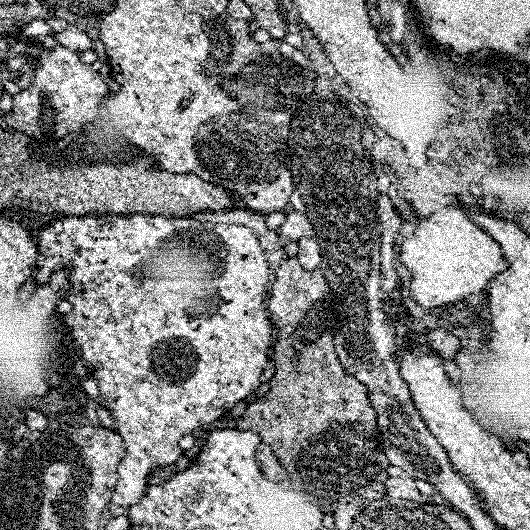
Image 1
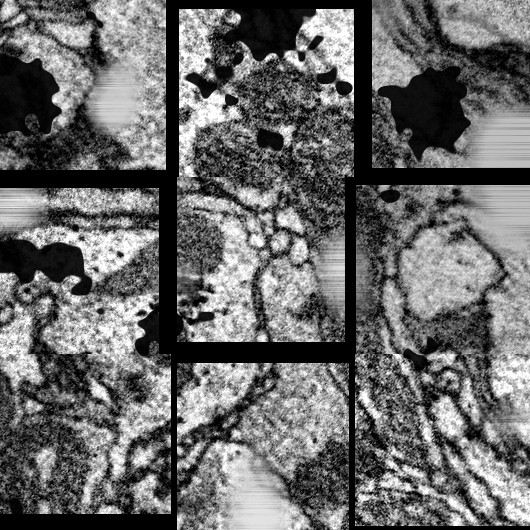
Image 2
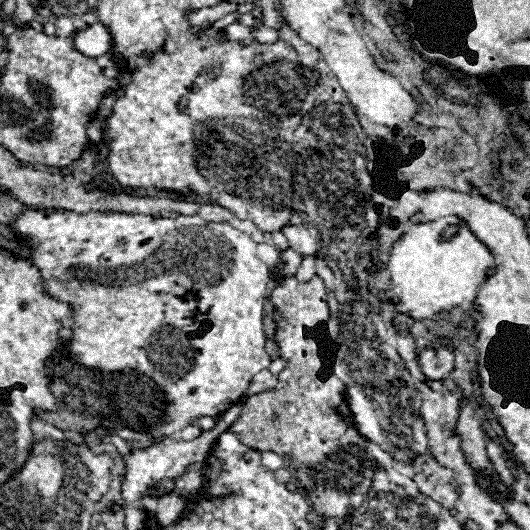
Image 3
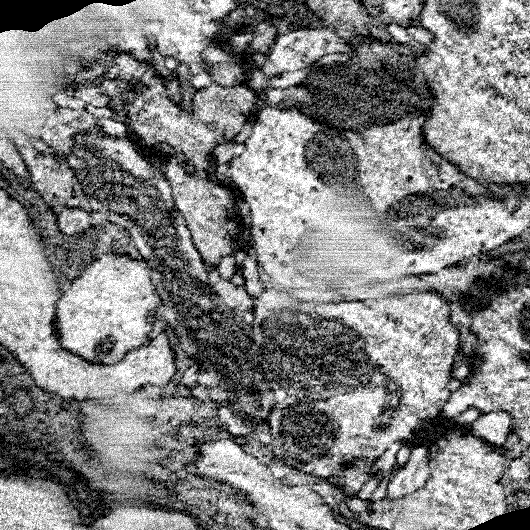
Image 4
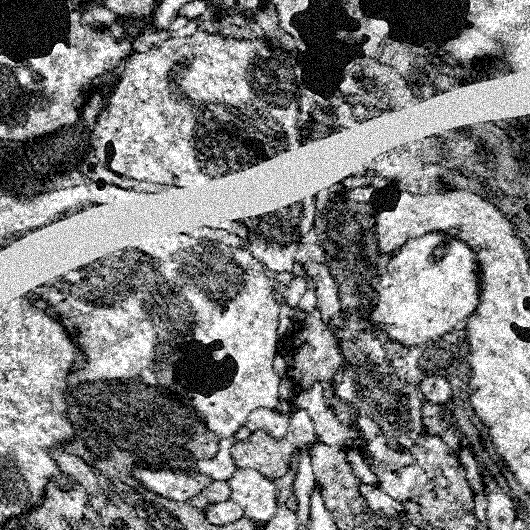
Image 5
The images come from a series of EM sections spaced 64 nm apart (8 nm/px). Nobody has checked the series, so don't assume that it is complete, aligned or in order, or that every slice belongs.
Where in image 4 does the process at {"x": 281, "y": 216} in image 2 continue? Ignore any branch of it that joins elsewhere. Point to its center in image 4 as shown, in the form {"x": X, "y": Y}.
{"x": 234, "y": 296}

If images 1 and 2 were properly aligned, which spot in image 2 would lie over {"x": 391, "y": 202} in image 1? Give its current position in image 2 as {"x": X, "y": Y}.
{"x": 393, "y": 210}

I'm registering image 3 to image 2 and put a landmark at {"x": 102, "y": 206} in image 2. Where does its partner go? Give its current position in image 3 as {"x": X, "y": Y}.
{"x": 120, "y": 195}

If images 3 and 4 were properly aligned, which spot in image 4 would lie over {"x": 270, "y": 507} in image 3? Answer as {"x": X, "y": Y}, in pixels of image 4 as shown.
{"x": 185, "y": 37}

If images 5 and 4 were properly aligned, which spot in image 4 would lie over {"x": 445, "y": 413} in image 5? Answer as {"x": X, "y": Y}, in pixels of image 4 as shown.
{"x": 58, "y": 194}

